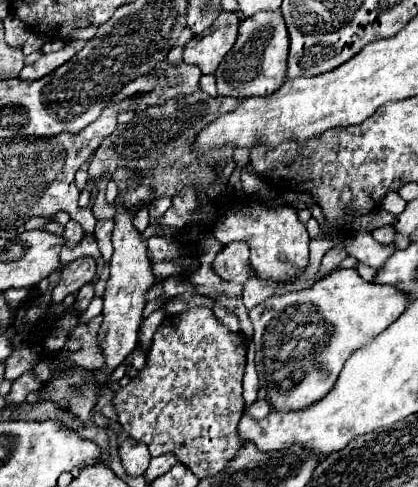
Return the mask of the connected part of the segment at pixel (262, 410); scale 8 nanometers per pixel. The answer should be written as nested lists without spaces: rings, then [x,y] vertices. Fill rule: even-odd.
[[[258,400],[258,402],[250,408],[250,414],[252,414],[252,418],[256,418],[256,420],[268,416],[268,414],[270,414],[270,402],[268,402],[268,400]]]

